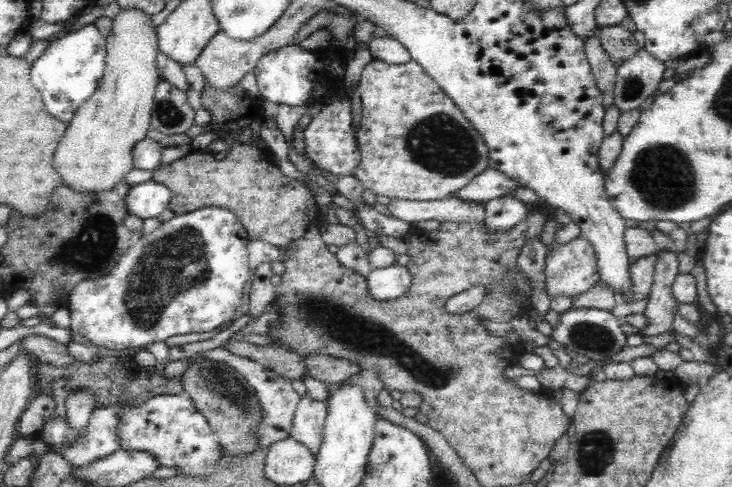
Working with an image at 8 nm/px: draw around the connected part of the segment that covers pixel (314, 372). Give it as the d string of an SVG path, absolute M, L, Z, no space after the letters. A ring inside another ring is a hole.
M310 355L305 361L308 374L326 385L343 382L361 371L356 363L326 355Z

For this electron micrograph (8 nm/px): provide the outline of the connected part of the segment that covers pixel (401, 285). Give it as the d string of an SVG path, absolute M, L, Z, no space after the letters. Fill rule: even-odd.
M394 264L386 268L372 269L366 280L368 293L379 301L392 301L400 298L410 286L410 273L402 265Z

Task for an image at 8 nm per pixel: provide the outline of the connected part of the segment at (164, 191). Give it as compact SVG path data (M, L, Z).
M154 179L131 185L126 194L127 212L146 220L156 218L168 208L170 189Z

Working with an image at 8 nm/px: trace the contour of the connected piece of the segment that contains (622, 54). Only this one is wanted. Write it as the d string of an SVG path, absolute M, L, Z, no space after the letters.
M621 25L602 27L600 40L610 60L618 67L639 50L635 37Z

